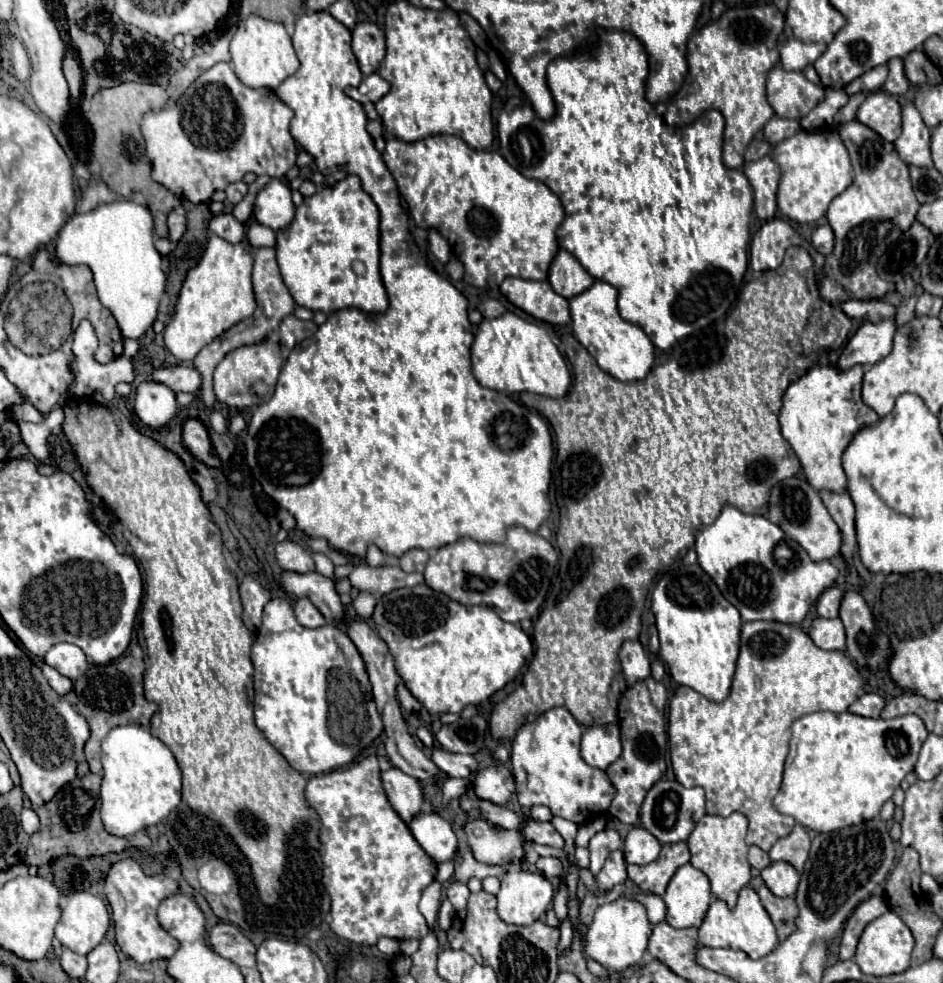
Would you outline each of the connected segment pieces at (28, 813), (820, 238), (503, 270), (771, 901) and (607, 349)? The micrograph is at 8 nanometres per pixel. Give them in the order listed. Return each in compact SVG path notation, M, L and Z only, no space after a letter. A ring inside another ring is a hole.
M24 809L24 811L22 811L22 829L24 829L28 835L34 835L34 833L40 829L38 815L36 815L32 809Z
M822 225L822 227L816 227L814 233L812 233L812 245L818 253L824 253L828 255L834 247L834 233L830 229L830 225Z
M454 135L428 137L416 143L390 139L386 141L382 157L394 175L404 199L408 201L414 223L420 229L434 227L448 239L450 249L464 263L466 283L480 289L494 289L506 277L522 277L534 281L548 279L548 269L558 253L556 229L560 227L560 221L564 221L564 207L548 185L542 181L526 179L522 173L510 167L500 153L474 151Z
M762 885L758 889L758 895L778 931L778 939L784 941L786 937L790 937L796 931L796 917L798 917L796 901L792 897L786 897L786 899L774 897L766 885Z
M596 281L590 289L570 299L570 315L572 329L576 339L588 349L588 353L598 361L600 369L610 373L620 381L644 379L654 363L654 345L646 337L646 333L620 317L618 313L618 291L604 283Z

